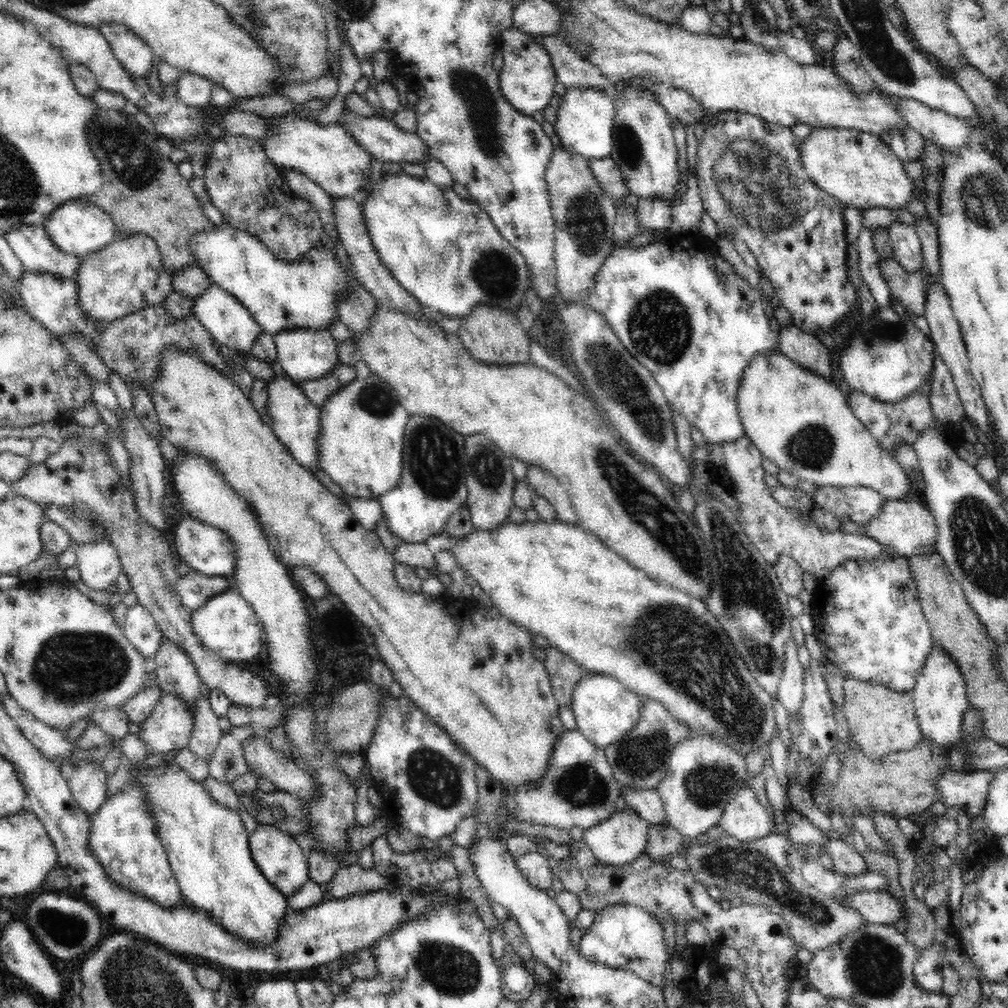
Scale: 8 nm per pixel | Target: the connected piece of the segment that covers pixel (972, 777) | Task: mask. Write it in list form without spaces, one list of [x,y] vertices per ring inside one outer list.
[[[994,771],[944,772],[936,778],[934,784],[938,793],[936,801],[941,800],[948,806],[954,806],[971,818],[980,818],[990,780],[994,780]]]

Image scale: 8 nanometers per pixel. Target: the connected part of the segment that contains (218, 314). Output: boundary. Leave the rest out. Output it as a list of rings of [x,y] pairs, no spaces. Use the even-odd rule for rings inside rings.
[[[218,285],[209,286],[202,294],[194,297],[192,308],[191,311],[194,318],[197,318],[201,325],[218,342],[229,346],[229,348],[249,352],[256,337],[262,332],[259,324],[254,320],[253,316],[249,315],[244,305]]]

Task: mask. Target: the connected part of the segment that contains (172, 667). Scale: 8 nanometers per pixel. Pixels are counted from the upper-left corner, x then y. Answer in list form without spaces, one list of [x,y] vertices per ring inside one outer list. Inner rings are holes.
[[[162,637],[161,646],[154,655],[156,662],[157,684],[162,691],[182,697],[196,714],[197,700],[200,695],[201,680],[192,659],[182,647],[174,646],[170,639]]]

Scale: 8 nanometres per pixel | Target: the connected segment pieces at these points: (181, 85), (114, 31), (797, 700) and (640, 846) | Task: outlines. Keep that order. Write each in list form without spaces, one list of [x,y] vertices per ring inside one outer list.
[[[181,73],[180,78],[175,83],[178,86],[178,97],[182,104],[189,105],[190,108],[203,108],[212,104],[212,90],[214,82],[205,76],[194,73]]]
[[[114,23],[99,26],[114,56],[131,76],[148,76],[154,62],[153,50],[128,27]]]
[[[793,638],[787,640],[784,649],[782,674],[778,681],[777,698],[786,707],[789,716],[798,716],[803,695],[803,672],[798,660],[798,644]]]
[[[618,809],[609,819],[587,828],[583,832],[583,840],[590,847],[598,862],[610,867],[624,867],[633,863],[645,851],[649,828],[648,821],[640,817],[635,810]]]

